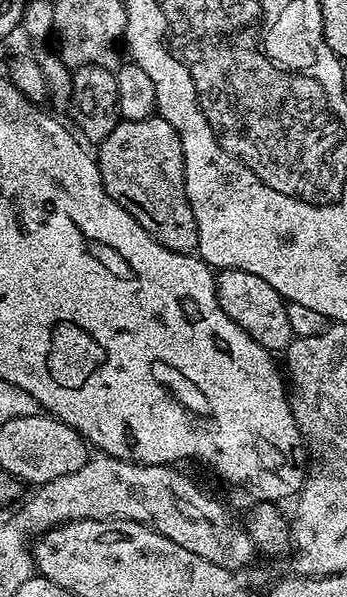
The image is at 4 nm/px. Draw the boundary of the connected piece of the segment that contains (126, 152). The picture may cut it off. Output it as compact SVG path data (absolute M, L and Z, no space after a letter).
M121 119L96 148L95 158L107 194L123 205L157 243L175 253L196 252L199 225L195 225L195 213L191 213L191 201L187 201L183 145L179 133L167 120Z

